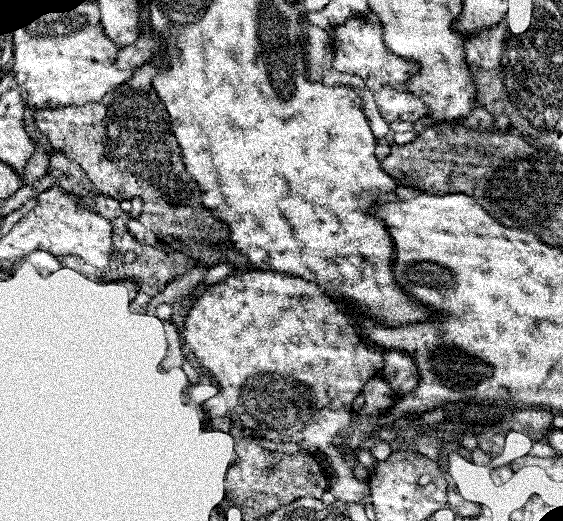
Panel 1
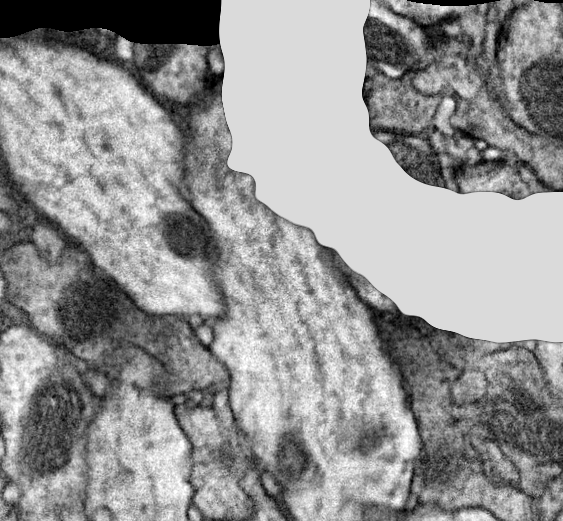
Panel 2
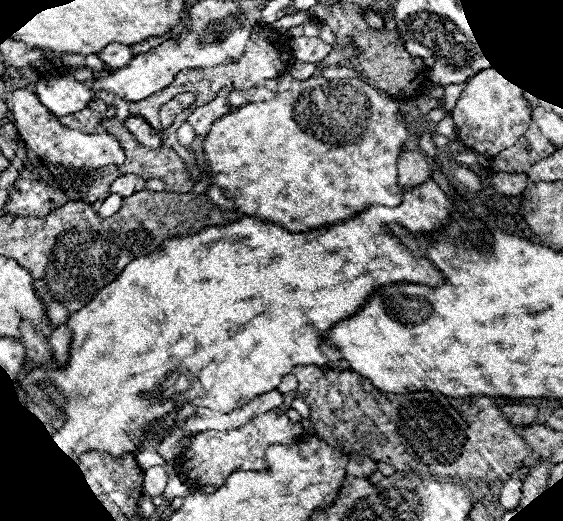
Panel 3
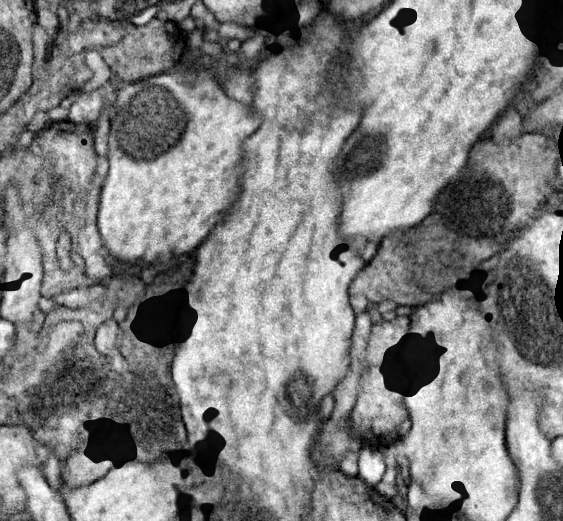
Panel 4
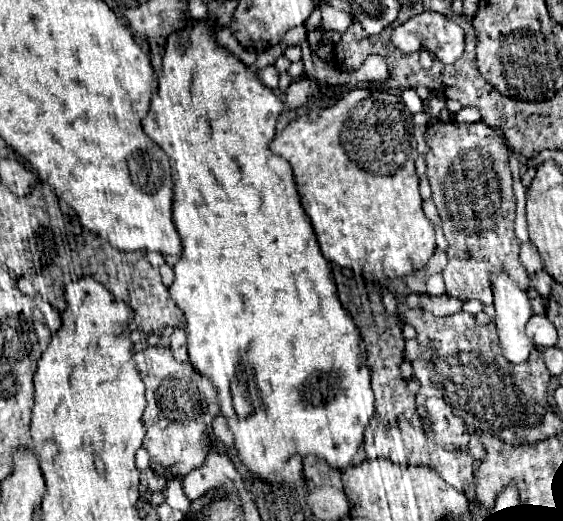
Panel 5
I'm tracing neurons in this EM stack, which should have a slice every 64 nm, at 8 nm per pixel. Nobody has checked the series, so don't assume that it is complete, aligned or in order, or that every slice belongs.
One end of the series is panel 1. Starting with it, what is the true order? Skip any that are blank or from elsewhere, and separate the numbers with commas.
1, 3, 4, 2, 5

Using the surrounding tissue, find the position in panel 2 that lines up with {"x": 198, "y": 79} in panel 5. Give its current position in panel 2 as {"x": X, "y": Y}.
{"x": 223, "y": 136}

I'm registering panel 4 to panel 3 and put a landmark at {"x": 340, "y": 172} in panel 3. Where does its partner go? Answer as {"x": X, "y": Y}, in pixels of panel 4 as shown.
{"x": 207, "y": 147}

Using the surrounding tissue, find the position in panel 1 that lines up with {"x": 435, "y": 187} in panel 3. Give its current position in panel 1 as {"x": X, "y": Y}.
{"x": 400, "y": 394}

